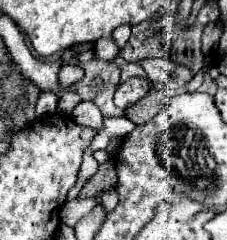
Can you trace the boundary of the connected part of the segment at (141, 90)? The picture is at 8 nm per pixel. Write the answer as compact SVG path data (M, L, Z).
M128 78L126 82L122 82L116 88L116 96L114 96L114 104L122 110L126 110L130 104L138 102L142 96L146 96L146 92L150 90L150 82L144 78Z

